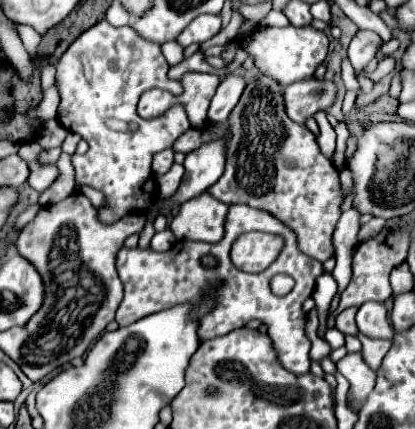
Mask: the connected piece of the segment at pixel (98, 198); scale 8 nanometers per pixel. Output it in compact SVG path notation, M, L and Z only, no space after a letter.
M80 185L78 189L80 189L82 195L86 195L86 197L92 201L94 207L100 207L100 205L104 203L104 195L102 195L98 189L92 189L92 187L88 187L88 185Z

